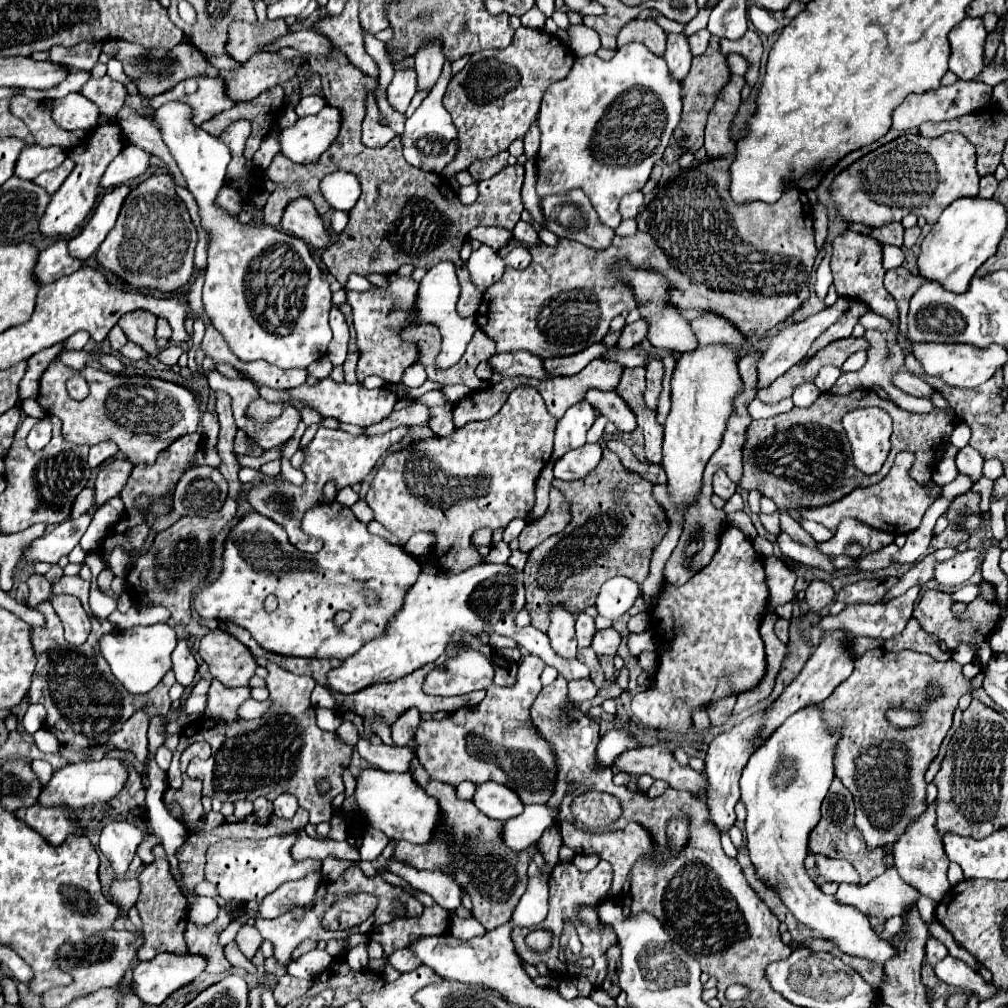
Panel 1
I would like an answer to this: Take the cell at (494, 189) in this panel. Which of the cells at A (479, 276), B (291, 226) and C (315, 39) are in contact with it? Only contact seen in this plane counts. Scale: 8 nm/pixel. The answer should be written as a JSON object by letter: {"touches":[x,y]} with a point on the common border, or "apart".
{"A":{"touches":[470,279]},"B":{"touches":[298,198]},"C":{"touches":[321,56]}}

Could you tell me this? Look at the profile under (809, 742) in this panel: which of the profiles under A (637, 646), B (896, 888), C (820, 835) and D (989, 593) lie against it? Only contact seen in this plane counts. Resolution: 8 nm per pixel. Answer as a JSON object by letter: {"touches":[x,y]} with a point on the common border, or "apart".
{"A":"apart","B":{"touches":[849,905]},"C":{"touches":[820,817]},"D":"apart"}

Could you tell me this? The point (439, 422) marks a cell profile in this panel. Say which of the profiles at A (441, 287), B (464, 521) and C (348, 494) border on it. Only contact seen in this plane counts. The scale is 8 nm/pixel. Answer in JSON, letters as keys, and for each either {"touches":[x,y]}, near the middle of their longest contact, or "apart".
{"A":"apart","B":{"touches":[446,435]},"C":"apart"}

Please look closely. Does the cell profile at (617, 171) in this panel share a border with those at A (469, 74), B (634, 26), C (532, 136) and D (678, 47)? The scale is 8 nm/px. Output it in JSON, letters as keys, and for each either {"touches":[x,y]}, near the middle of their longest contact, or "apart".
{"A":{"touches":[551,84]},"B":{"touches":[643,45]},"C":{"touches":[539,138]},"D":{"touches":[669,70]}}

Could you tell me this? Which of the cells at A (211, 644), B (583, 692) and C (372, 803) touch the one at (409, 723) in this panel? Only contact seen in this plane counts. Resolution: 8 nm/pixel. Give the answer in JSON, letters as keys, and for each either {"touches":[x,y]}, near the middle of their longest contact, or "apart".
{"A":"apart","B":"apart","C":"apart"}

